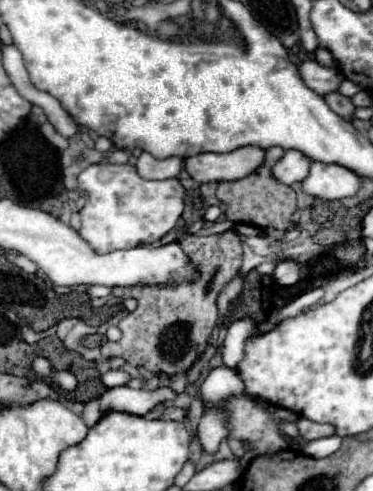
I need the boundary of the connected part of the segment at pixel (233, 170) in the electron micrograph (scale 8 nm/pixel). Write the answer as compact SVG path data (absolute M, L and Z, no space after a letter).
M244 146L226 154L204 152L186 158L186 170L196 182L230 182L254 174L264 164L264 158L266 150L260 146Z

